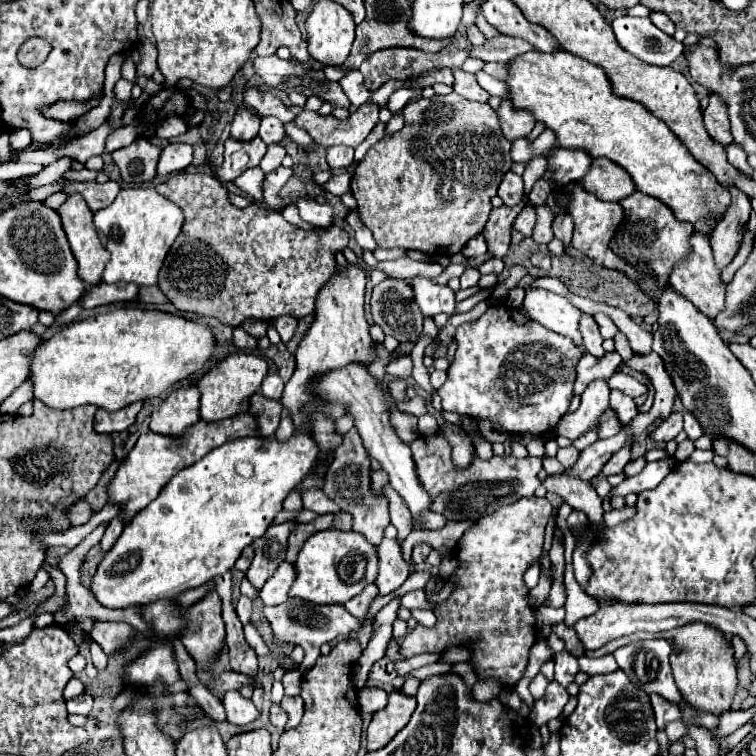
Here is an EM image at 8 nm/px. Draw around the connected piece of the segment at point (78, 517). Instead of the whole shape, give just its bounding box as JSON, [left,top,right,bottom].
[66,500,92,526]

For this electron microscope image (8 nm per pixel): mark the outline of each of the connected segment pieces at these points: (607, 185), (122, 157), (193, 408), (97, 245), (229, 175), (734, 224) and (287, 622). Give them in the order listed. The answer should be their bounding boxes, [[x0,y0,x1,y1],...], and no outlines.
[[582,158,636,202],[112,136,162,182],[150,386,198,438],[58,194,108,284],[210,138,266,182],[710,188,752,270],[264,598,364,672]]

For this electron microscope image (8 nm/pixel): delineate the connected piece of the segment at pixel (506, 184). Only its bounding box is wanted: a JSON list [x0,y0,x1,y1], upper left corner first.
[498,170,524,206]

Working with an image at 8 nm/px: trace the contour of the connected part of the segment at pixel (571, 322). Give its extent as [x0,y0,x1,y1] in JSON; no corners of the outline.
[524,288,586,352]

